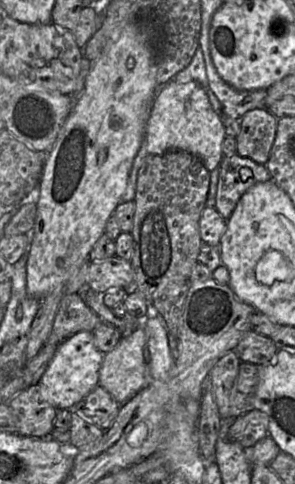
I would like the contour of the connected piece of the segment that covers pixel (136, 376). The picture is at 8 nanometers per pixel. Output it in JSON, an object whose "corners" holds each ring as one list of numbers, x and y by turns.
{"corners":[[143,325,129,335,123,335,113,350,104,354,99,371,99,385,101,385,114,400,124,404,149,384,148,366,144,360,144,346,146,334]]}

